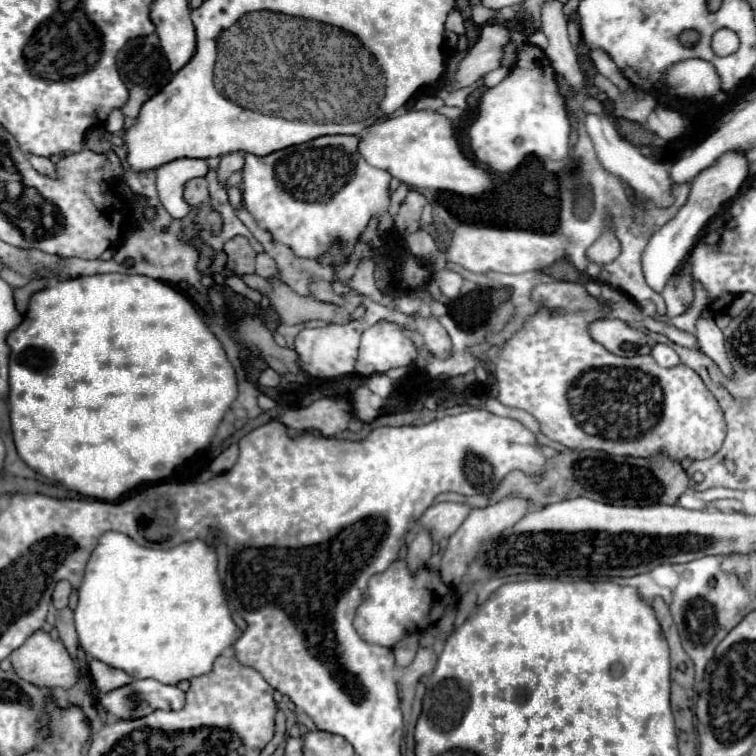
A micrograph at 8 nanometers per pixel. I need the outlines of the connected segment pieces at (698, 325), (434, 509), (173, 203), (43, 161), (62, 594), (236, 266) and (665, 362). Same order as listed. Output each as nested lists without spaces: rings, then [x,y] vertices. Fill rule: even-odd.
[[[699,316],[697,322],[695,322],[695,338],[699,342],[699,348],[703,354],[707,354],[709,358],[713,358],[719,368],[731,376],[733,368],[727,360],[727,350],[725,350],[725,338],[723,338],[723,332],[721,328],[715,324],[713,318],[703,318]]]
[[[439,502],[427,508],[427,512],[421,516],[419,524],[421,528],[427,528],[433,534],[433,540],[439,542],[441,538],[449,538],[459,524],[467,518],[471,512],[469,504],[463,502]]]
[[[179,158],[157,168],[159,200],[173,218],[185,218],[191,210],[189,204],[183,200],[185,182],[197,176],[205,176],[207,172],[207,162],[197,158]]]
[[[29,154],[29,162],[31,162],[31,166],[33,166],[37,172],[47,174],[47,176],[55,176],[55,166],[53,166],[53,162],[51,162],[49,158],[31,156],[31,154]]]
[[[59,580],[59,584],[55,586],[55,592],[53,592],[53,604],[55,608],[65,608],[67,602],[69,602],[69,594],[71,594],[71,584],[67,580]]]
[[[233,238],[225,244],[225,252],[229,256],[229,268],[237,274],[253,274],[255,272],[255,256],[257,252],[251,248],[247,238]]]
[[[657,344],[657,346],[653,348],[651,356],[653,356],[653,358],[657,360],[657,364],[663,366],[663,368],[673,368],[673,366],[681,364],[679,354],[677,354],[671,346],[667,346],[667,344]]]

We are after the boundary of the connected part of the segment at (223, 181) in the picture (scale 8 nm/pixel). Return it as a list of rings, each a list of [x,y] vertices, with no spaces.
[[[241,154],[223,156],[223,158],[221,158],[221,164],[219,164],[219,168],[217,168],[217,180],[219,180],[219,184],[225,188],[225,186],[227,186],[227,178],[229,178],[233,172],[241,170],[241,168],[243,168],[243,156],[241,156]]]

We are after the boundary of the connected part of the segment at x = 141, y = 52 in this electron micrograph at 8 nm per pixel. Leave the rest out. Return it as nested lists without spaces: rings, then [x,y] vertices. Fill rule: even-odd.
[[[157,34],[127,42],[125,48],[117,54],[117,68],[119,68],[119,74],[125,82],[125,86],[129,88],[129,102],[121,108],[123,114],[129,116],[129,118],[137,118],[139,108],[173,78],[173,74],[169,70],[169,62],[167,62],[167,58],[165,58],[165,54],[159,46]]]

